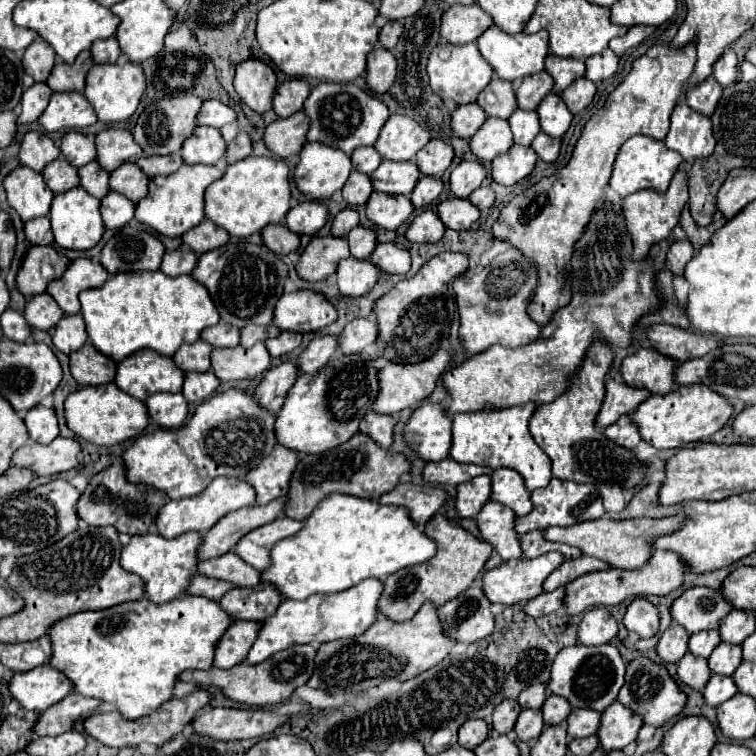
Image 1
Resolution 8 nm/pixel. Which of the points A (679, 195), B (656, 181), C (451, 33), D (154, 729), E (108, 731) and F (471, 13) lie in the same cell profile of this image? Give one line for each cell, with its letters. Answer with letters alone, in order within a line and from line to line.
A
B
C F
D E

